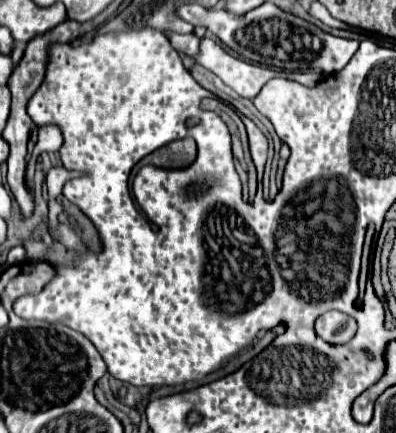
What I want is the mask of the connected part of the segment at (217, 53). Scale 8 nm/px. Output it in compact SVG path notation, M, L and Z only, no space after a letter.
M202 37L200 39L200 51L198 55L194 57L194 61L206 69L210 69L214 75L218 75L228 87L232 87L240 97L246 97L246 99L254 99L258 95L258 91L262 89L262 85L272 79L272 77L286 77L286 79L294 79L306 87L314 87L318 81L320 81L320 75L314 73L314 71L308 71L308 73L288 73L288 71L272 71L264 65L252 65L244 59L238 59L234 55L230 55L228 51L224 51L224 47L216 41L216 39L210 39L210 37Z

